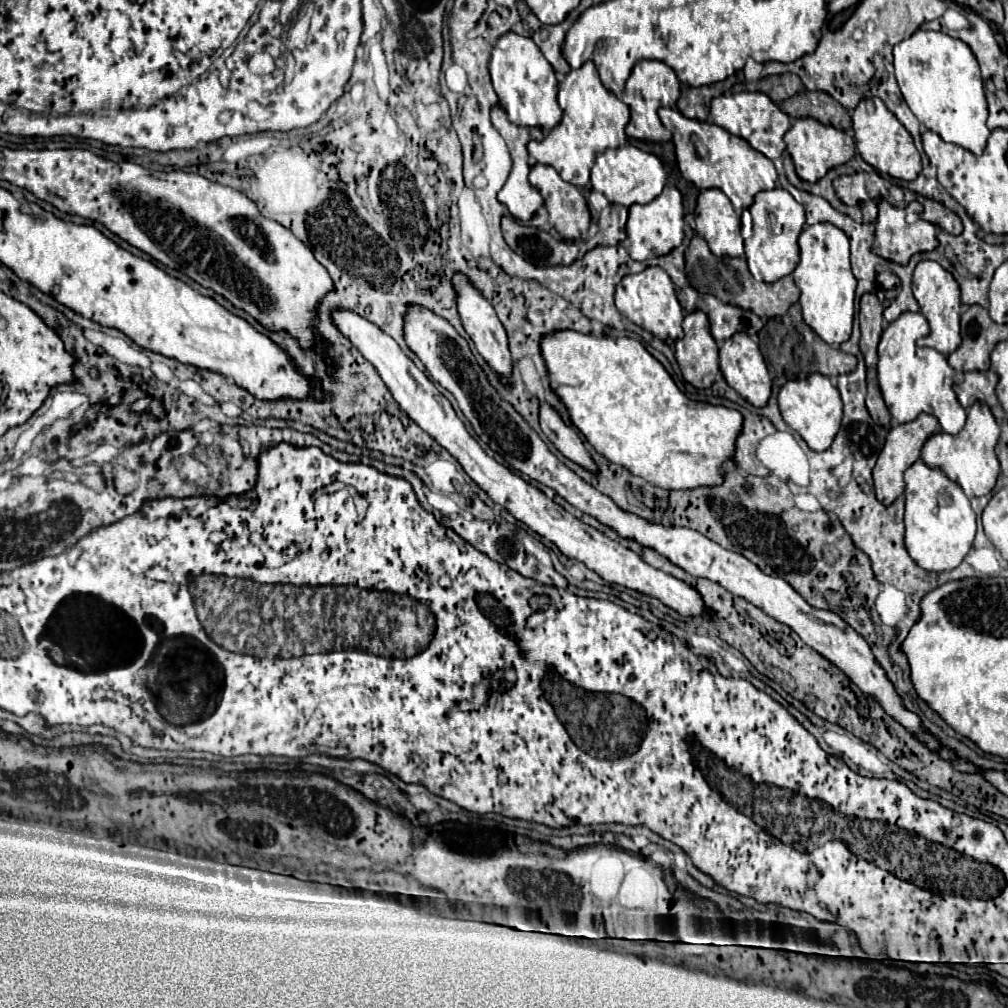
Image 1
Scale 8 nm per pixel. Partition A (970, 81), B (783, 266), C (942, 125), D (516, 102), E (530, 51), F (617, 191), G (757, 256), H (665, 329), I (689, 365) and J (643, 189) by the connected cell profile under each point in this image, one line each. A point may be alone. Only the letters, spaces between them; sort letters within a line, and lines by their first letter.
A C
B G
D E
F J
H
I

